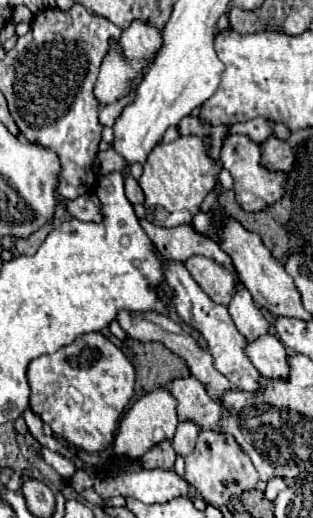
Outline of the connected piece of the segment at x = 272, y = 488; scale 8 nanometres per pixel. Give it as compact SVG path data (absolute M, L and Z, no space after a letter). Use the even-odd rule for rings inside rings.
M275 477L275 479L271 479L271 481L267 483L265 497L267 497L269 501L273 501L273 499L275 499L275 495L277 495L277 493L279 493L283 487L287 487L287 485L285 485L285 481L283 481L281 477Z

